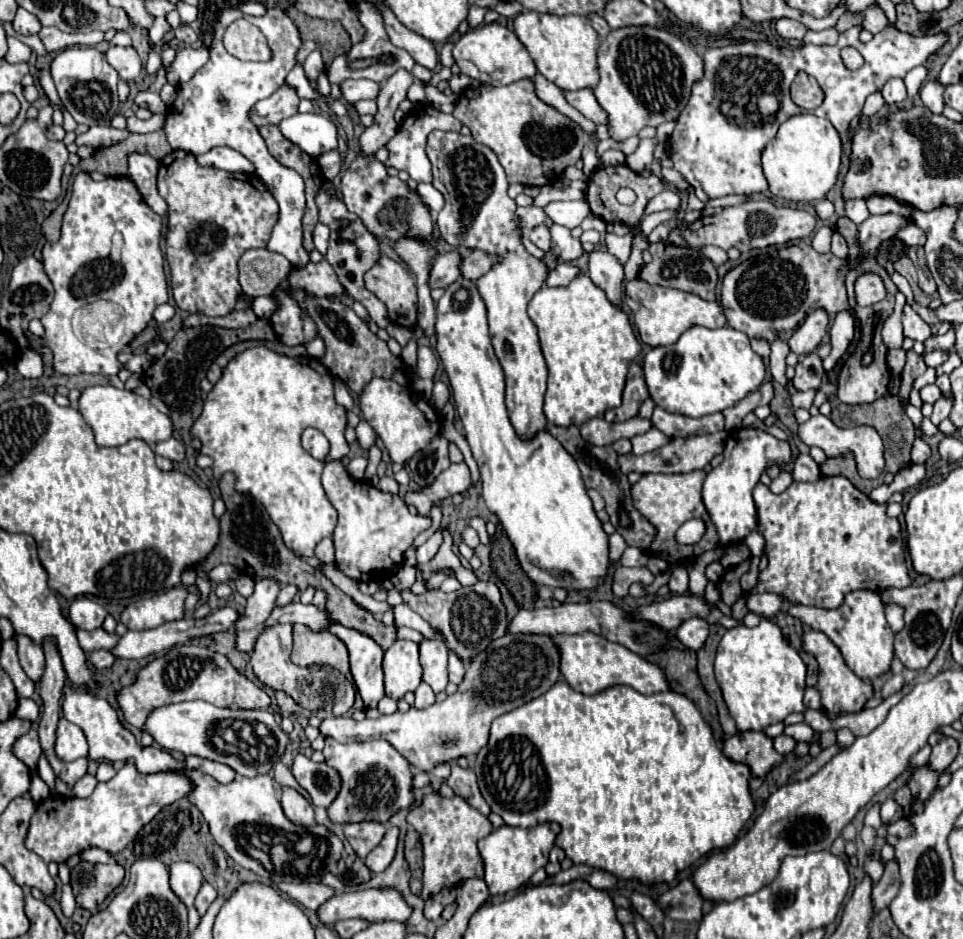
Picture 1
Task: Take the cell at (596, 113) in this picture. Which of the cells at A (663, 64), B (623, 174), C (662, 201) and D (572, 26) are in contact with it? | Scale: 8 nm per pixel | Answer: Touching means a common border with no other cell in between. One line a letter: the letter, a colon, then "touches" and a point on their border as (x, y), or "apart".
A: touches (601, 106)
B: apart
C: apart
D: touches (578, 88)

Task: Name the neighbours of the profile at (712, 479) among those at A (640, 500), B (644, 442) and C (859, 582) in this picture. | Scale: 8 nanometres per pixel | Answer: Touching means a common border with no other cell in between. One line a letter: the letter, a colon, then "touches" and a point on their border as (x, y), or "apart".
A: touches (706, 510)
B: apart
C: touches (755, 505)

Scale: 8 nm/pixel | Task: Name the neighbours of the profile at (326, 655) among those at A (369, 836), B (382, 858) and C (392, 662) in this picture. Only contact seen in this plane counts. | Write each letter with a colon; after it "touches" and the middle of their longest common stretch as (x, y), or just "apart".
A: apart
B: apart
C: apart

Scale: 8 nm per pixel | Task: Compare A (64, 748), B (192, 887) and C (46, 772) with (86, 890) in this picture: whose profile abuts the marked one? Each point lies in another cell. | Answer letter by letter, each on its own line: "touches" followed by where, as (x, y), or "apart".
A: apart
B: apart
C: apart

